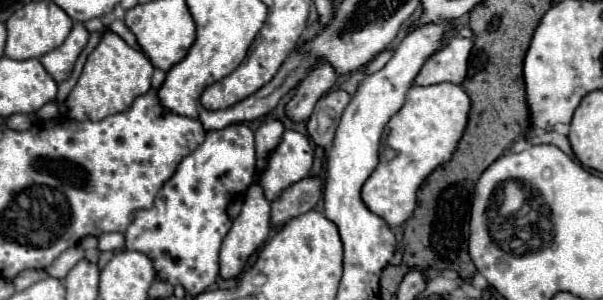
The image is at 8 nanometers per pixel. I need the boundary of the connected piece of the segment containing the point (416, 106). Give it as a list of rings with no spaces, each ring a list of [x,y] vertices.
[[[442,82],[434,86],[412,86],[408,90],[404,106],[388,122],[388,134],[384,140],[388,156],[382,156],[378,168],[362,188],[362,200],[366,206],[384,218],[388,226],[400,226],[412,216],[420,184],[436,166],[450,160],[466,128],[468,112],[470,98],[458,84]]]

